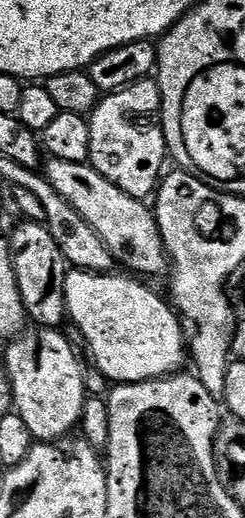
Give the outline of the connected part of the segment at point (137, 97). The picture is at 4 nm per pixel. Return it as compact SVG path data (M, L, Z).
M157 80L137 81L120 91L105 94L88 120L92 131L89 164L100 171L108 183L116 183L120 191L139 199L149 198L149 193L151 196L160 184L162 164L168 161Z

